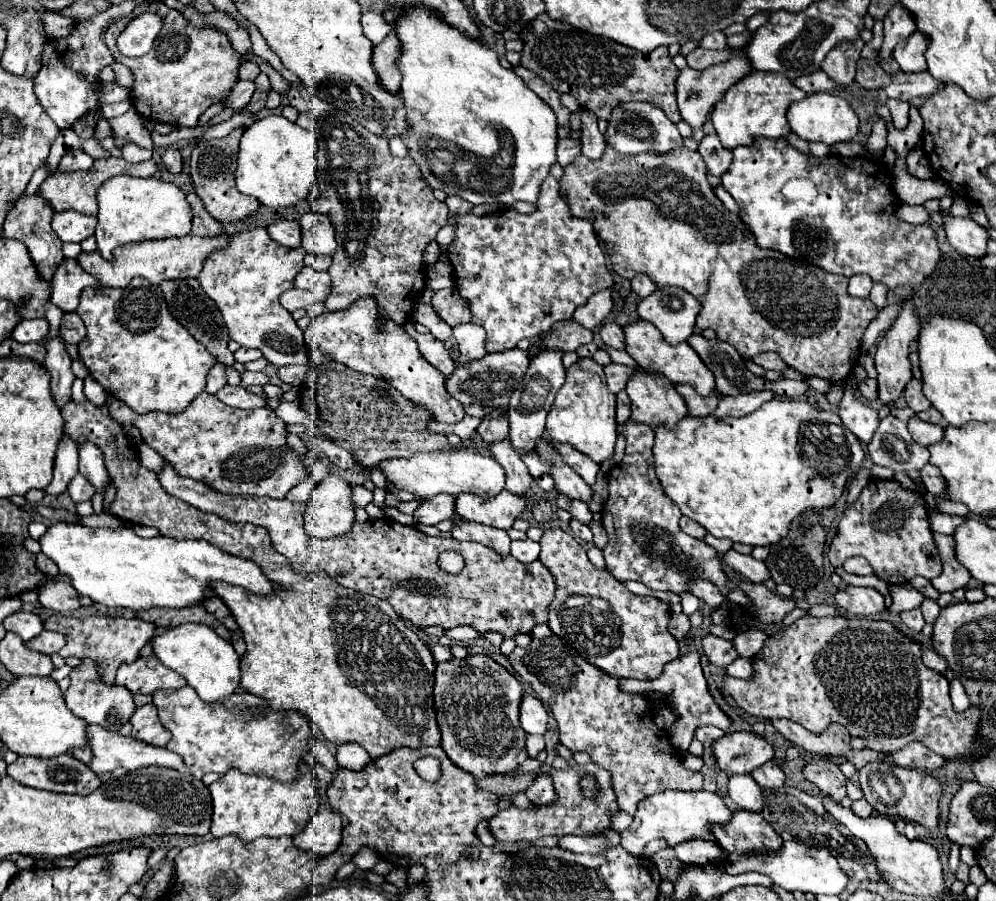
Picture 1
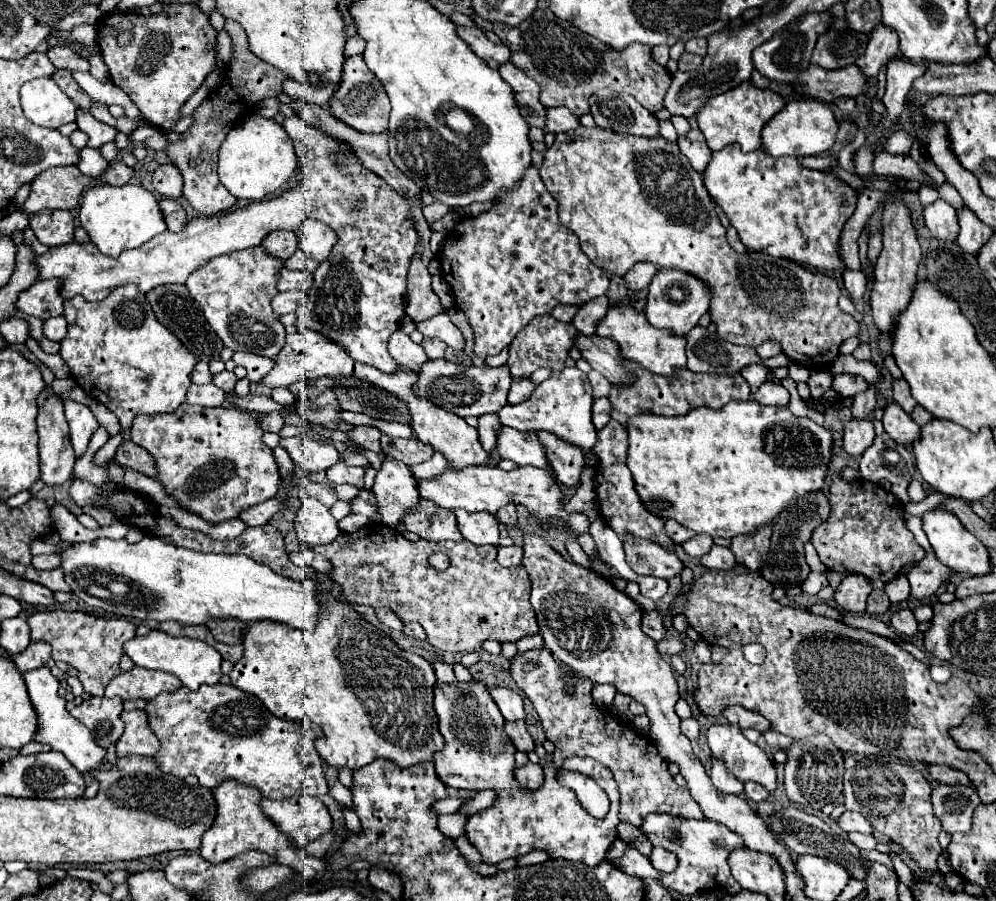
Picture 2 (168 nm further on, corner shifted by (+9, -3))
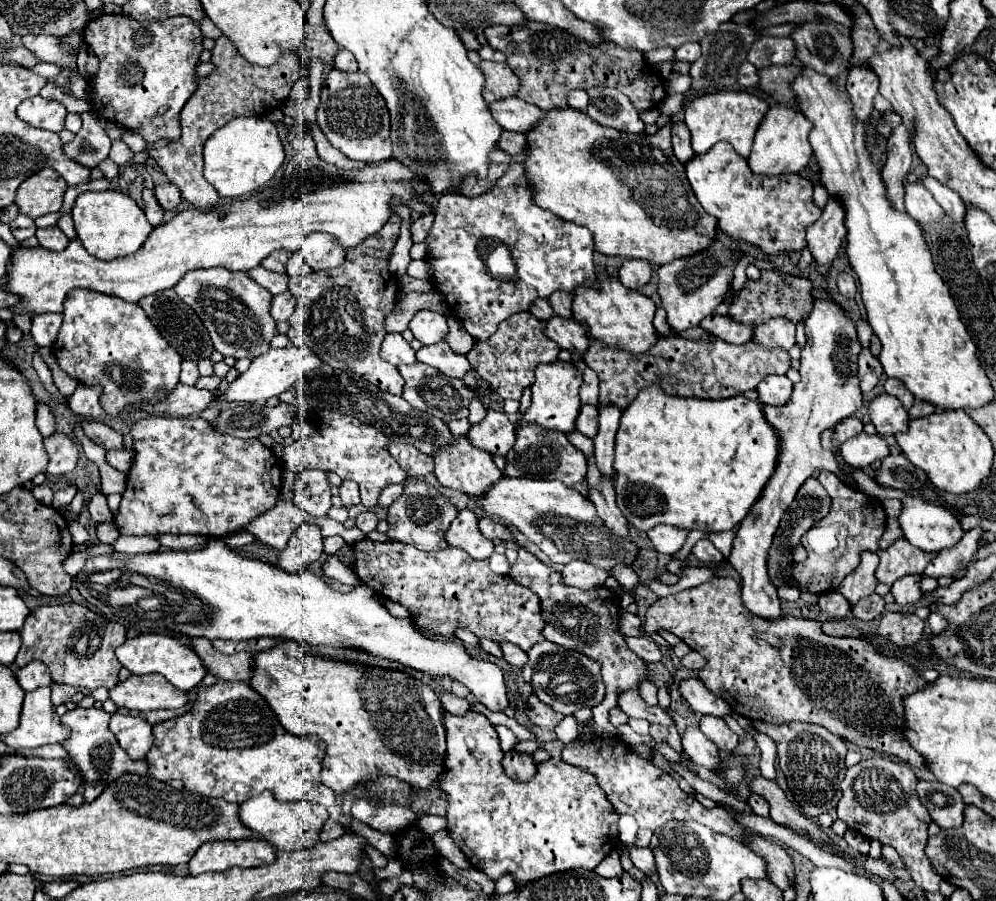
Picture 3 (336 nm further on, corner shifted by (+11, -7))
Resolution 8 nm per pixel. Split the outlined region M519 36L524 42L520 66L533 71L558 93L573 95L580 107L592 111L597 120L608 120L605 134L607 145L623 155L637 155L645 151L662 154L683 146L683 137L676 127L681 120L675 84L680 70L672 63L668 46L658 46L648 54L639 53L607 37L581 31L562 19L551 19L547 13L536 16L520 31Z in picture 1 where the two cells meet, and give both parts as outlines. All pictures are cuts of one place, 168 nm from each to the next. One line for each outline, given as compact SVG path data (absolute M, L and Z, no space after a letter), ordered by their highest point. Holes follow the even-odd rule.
M540 13L535 19L528 23L519 33L520 40L523 43L521 52L520 66L533 71L545 83L551 85L560 94L570 94L576 98L581 108L592 111L597 120L609 120L612 108L620 102L645 101L656 104L656 107L664 111L674 124L681 120L680 110L677 105L676 97L676 79L680 70L672 63L671 56L668 53L668 46L661 45L656 47L648 54L639 53L630 47L625 47L601 35L594 35L580 28L574 27L571 23L562 19L551 19L547 13Z
M645 101L620 102L612 108L609 116L605 143L623 155L637 155L645 151L668 153L683 146L683 137L676 126L656 104Z

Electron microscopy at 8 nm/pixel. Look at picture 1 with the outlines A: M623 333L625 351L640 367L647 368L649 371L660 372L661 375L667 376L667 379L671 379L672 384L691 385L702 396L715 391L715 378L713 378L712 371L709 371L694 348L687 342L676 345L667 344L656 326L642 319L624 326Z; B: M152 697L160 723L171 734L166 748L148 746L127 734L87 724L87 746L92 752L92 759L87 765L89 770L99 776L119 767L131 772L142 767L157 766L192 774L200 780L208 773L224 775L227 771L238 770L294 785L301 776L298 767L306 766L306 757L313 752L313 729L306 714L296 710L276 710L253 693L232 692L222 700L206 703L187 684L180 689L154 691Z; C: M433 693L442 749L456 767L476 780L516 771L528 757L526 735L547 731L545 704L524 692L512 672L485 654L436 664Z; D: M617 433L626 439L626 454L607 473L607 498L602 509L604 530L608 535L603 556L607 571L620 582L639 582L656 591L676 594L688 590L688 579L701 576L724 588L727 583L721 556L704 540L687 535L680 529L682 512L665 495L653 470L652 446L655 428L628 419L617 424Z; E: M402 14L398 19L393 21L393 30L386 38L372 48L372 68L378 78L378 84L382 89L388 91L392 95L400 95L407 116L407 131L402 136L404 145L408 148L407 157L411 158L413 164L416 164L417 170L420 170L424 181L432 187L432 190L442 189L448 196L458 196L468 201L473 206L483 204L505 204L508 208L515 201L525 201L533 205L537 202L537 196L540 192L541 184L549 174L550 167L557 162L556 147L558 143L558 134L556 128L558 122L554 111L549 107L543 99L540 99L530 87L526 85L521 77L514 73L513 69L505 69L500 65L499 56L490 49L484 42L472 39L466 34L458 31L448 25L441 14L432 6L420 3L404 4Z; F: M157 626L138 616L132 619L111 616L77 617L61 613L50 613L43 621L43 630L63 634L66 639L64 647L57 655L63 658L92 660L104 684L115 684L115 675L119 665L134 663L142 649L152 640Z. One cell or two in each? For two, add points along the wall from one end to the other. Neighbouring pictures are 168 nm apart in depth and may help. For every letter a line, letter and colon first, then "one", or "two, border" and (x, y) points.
A: one
B: two, border (165, 748), (175, 753), (183, 761), (189, 773)
C: two, border (525, 692), (519, 700), (518, 720), (521, 727), (527, 733)
D: one
E: two, border (394, 29), (399, 43), (399, 54), (395, 58), (395, 64), (400, 74), (400, 94)
F: one

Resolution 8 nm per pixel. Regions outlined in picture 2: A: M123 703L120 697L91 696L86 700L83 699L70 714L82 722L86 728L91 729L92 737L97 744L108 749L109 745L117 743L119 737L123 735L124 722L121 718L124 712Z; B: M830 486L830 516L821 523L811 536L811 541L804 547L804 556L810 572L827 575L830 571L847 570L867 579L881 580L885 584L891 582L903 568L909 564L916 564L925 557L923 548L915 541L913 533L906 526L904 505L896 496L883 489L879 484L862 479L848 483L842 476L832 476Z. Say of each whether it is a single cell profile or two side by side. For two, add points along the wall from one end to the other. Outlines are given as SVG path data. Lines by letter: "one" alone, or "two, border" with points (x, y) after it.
A: one
B: two, border (810, 541), (820, 560), (830, 570)

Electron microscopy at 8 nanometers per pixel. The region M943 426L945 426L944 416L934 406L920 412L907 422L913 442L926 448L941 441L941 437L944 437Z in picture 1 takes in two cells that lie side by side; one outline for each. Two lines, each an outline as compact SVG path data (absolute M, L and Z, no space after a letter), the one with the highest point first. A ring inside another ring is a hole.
M934 406L929 407L926 411L920 412L920 414L917 414L917 417L928 423L945 426L944 416Z
M917 416L912 417L912 419L907 422L907 428L912 436L913 442L926 448L928 448L929 445L939 443L941 437L944 437L943 425L922 421L922 419L919 419Z

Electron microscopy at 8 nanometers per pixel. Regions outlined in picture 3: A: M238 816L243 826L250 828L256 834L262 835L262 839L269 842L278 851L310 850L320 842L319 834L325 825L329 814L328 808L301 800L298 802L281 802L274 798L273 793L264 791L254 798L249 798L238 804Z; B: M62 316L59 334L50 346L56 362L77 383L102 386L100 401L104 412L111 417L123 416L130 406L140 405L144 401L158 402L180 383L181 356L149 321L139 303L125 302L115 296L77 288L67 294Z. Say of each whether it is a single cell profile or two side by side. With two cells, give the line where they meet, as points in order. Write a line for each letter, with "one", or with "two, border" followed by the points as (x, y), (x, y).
A: one
B: one

